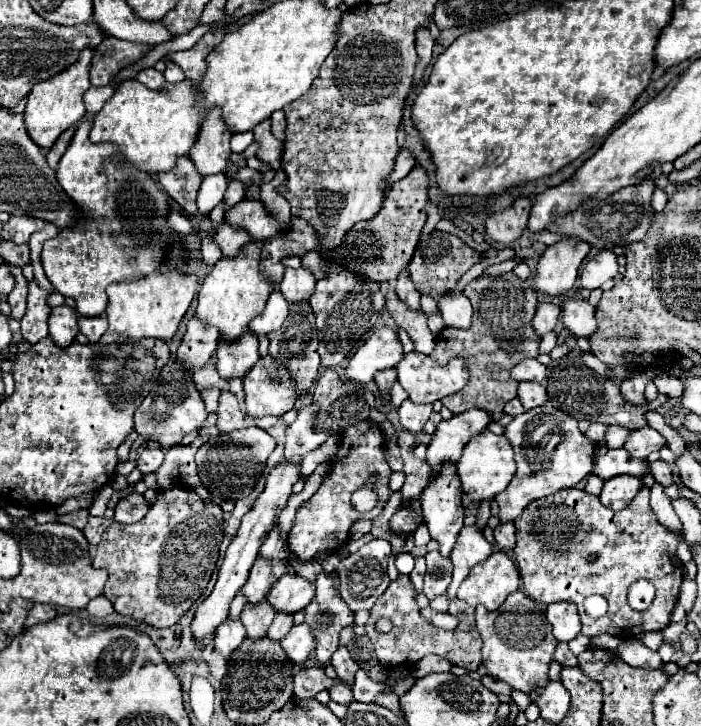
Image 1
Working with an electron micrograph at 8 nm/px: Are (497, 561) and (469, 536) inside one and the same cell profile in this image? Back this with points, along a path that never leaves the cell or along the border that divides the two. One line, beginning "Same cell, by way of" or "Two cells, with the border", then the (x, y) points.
Two cells, with the border (457, 597), (458, 588), (464, 581), (464, 578), (468, 576), (468, 572), (478, 562), (488, 558), (494, 551), (494, 548)

